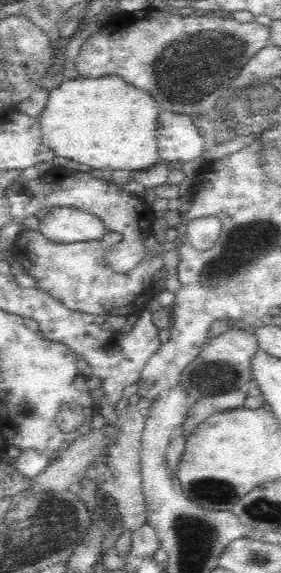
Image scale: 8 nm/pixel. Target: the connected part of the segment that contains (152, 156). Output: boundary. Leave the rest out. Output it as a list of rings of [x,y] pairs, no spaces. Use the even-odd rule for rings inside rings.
[[[79,76],[73,79],[64,78],[58,87],[49,90],[46,106],[37,121],[41,128],[41,141],[54,151],[58,161],[68,158],[78,164],[86,164],[90,168],[124,170],[126,174],[130,174],[130,171],[146,170],[160,162],[156,142],[156,122],[161,110],[154,96],[130,86],[123,78]]]

